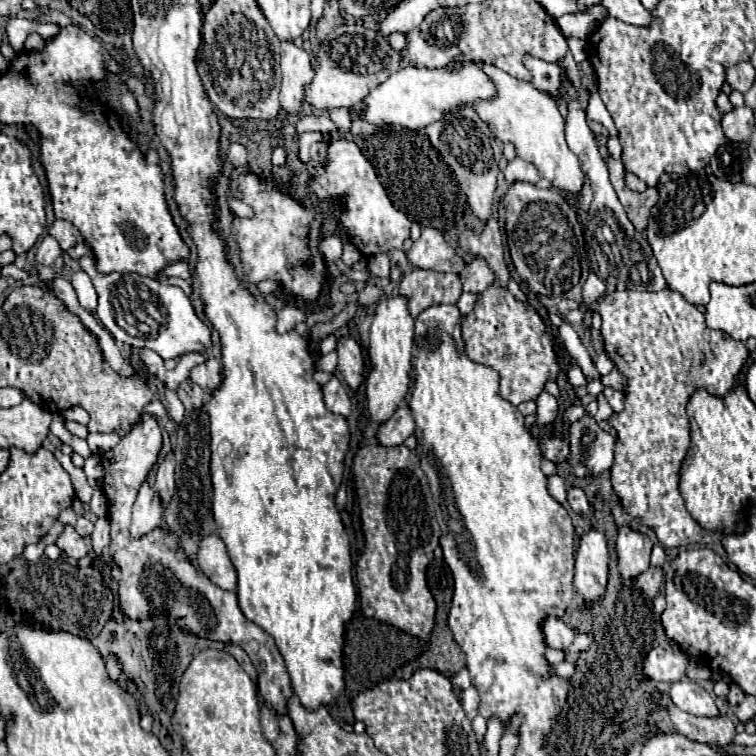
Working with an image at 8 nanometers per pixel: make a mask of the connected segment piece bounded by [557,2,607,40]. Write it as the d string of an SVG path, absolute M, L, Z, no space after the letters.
M593 4L591 8L583 10L583 12L569 12L563 14L557 24L561 28L561 32L565 34L565 38L579 38L579 40L587 40L593 32L595 26L599 26L599 22L603 22L607 16L607 12L603 10L603 4Z

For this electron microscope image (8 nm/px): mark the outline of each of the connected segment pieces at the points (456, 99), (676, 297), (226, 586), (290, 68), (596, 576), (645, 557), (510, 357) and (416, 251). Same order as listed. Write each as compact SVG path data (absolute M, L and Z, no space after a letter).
M463 62L459 68L417 68L407 66L391 74L363 100L365 120L371 124L393 124L409 130L423 130L441 120L449 110L473 106L477 100L495 98L495 84L475 62Z
M663 288L661 292L633 292L633 290L625 290L625 292L611 292L611 294L605 294L599 298L599 314L603 318L603 324L601 324L601 336L603 336L603 344L605 344L605 352L607 356L613 360L613 364L617 366L617 370L625 376L625 408L623 412L619 414L613 414L609 418L609 424L613 426L613 430L617 432L617 446L615 446L615 464L611 468L611 482L613 482L613 490L615 494L621 498L621 504L623 504L623 510L637 518L641 524L649 526L659 542L663 544L663 548L687 548L687 546L693 546L701 540L701 526L691 518L691 514L687 512L685 508L685 502L683 502L683 496L679 492L679 470L681 470L681 464L683 464L683 458L689 450L689 418L687 418L687 400L691 398L693 392L697 390L707 390L709 394L717 396L717 398L725 398L733 386L735 386L735 380L737 380L737 374L741 372L743 364L747 362L749 358L749 352L745 354L743 346L739 342L727 342L725 344L725 334L721 330L711 330L707 324L705 324L705 314L689 304L679 292L671 290L671 288Z
M213 534L213 536L203 538L199 546L201 546L199 554L197 554L199 570L221 590L235 592L237 590L237 574L229 560L223 540L217 534Z
M281 42L281 108L287 114L301 114L305 102L305 88L315 76L311 66L311 54L303 48L297 48L293 42Z
M589 530L581 536L575 556L575 580L577 594L587 602L599 602L607 588L609 551L605 536L599 530Z
M623 526L617 538L617 562L621 578L637 578L649 566L649 556L653 542L647 534L633 532L631 528Z
M489 286L483 294L479 294L473 312L463 318L461 332L467 358L497 370L501 378L499 396L513 406L537 400L545 382L557 380L561 372L545 322L535 310L529 310L529 306L515 300L505 288Z
M425 228L419 240L413 242L407 258L417 268L429 268L437 272L461 272L465 268L463 256L451 248L441 230Z

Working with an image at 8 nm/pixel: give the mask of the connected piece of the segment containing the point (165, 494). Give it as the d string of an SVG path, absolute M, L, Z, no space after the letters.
M169 454L165 458L163 464L159 464L157 468L157 480L155 480L155 490L161 498L161 506L167 508L167 502L171 502L171 496L175 492L175 482L173 482L173 468L175 468L175 460L173 454Z

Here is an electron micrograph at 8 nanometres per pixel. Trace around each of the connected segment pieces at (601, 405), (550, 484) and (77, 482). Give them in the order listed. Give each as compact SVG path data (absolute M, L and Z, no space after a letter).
M601 393L597 396L597 402L598 402L598 410L597 414L595 414L595 420L597 422L601 422L601 420L607 420L613 412L611 412L611 406L605 402L605 397Z
M553 474L547 478L547 490L549 494L557 500L557 502L565 502L567 500L567 492L565 492L565 482L561 476Z
M59 450L55 452L55 456L57 456L57 460L61 462L61 466L71 474L71 480L73 480L73 486L75 486L75 494L77 494L77 498L79 498L81 502L89 504L91 494L93 494L93 488L89 486L89 482L87 482L87 478L85 478L83 468L77 468L77 466L73 464L71 456L67 456L67 454L59 452Z

